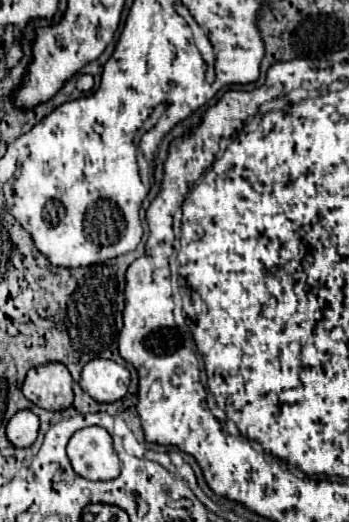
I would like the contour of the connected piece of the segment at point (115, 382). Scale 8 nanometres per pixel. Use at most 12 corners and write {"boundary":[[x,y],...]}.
{"boundary":[[113,360],[85,364],[79,384],[93,400],[127,394],[129,372]]}

